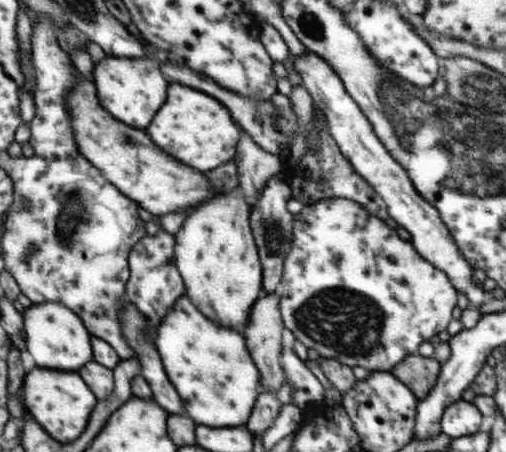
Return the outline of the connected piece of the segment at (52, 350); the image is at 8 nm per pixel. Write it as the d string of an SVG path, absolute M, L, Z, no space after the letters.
M47 302L28 307L22 314L26 334L25 343L30 356L40 368L58 368L58 370L78 370L92 360L90 334L84 328L82 320L65 304Z

